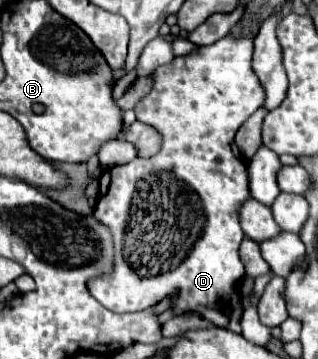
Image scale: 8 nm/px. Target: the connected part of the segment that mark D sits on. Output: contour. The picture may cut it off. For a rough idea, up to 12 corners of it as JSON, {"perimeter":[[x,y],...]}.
{"perimeter":[[254,36],[156,68],[152,158],[102,174],[88,290],[242,334],[234,138]]}

